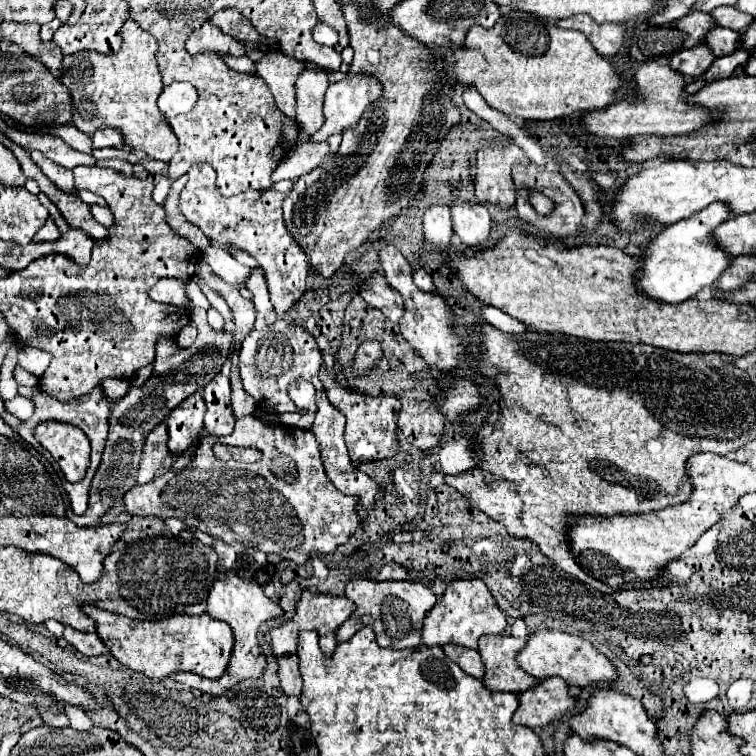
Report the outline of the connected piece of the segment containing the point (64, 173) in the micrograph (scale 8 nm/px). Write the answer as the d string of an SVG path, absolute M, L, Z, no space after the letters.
M34 152L32 160L38 164L38 168L52 180L52 184L56 184L60 190L64 192L72 192L74 190L74 174L68 168L62 168L58 164L54 164L52 160L48 160L44 154Z

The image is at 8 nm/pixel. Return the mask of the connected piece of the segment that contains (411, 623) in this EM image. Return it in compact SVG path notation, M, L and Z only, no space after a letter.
M352 580L346 584L346 598L356 604L354 614L336 630L336 642L344 642L352 638L364 624L362 616L372 616L370 626L376 632L376 640L382 648L402 650L402 648L416 648L420 646L420 630L424 624L426 614L436 604L434 592L414 580L406 582L374 582L374 580Z

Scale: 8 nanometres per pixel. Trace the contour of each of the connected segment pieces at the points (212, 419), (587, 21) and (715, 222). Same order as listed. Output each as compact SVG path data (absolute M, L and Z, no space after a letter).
M218 374L208 386L204 386L202 394L208 408L204 416L204 428L212 436L232 434L236 416L232 414L232 404L230 404L230 380Z
M576 14L572 18L558 20L556 26L568 28L568 30L580 30L592 42L596 52L602 56L612 56L624 46L626 26L622 26L622 24L598 24L588 14Z
M712 202L708 208L668 226L652 244L644 256L642 272L636 276L638 288L654 300L678 304L696 296L704 286L714 286L714 282L732 266L732 256L724 252L716 238L714 230L732 216L726 202Z

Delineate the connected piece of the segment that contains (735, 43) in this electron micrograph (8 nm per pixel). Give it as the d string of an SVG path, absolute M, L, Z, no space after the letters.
M714 28L708 32L708 38L704 40L710 50L716 54L716 56L728 56L732 52L736 52L740 48L740 42L742 42L742 34L736 32L736 30L726 30L726 28Z

